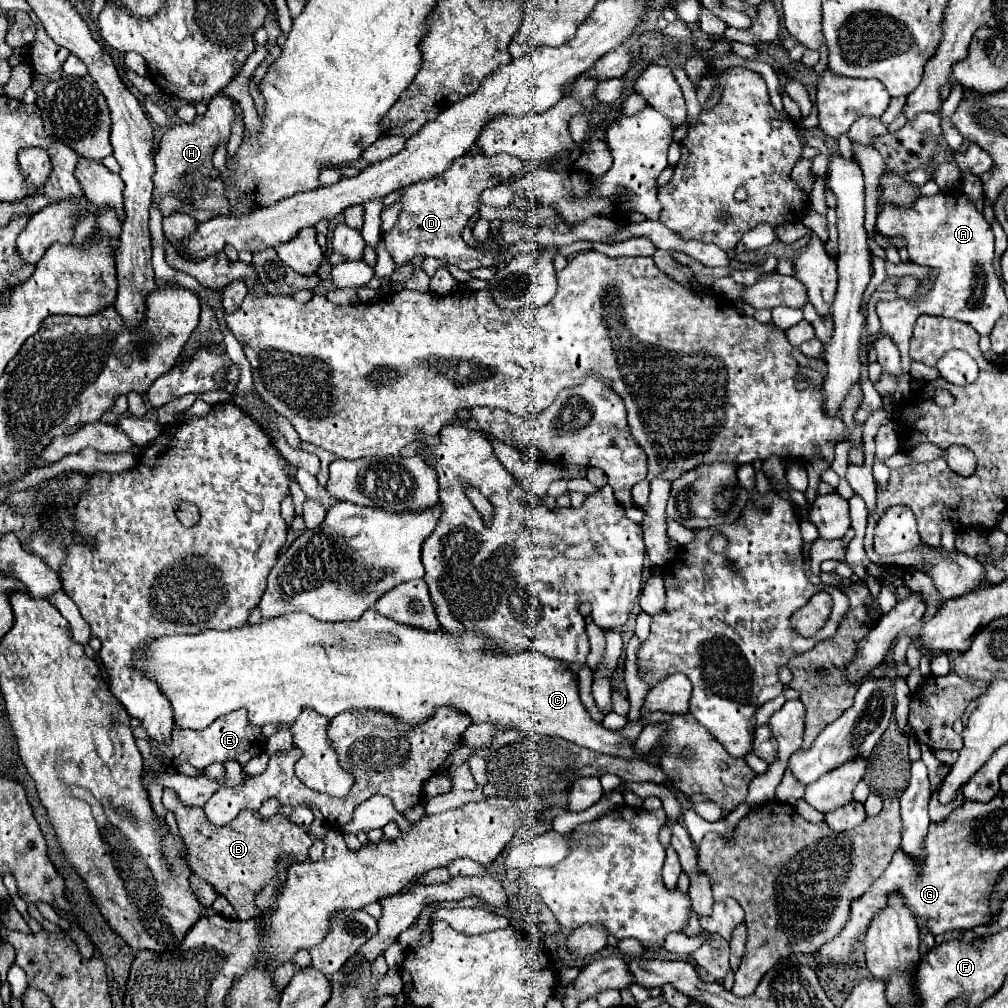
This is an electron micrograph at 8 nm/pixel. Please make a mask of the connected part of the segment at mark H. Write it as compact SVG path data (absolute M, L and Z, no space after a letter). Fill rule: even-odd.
M216 95L208 103L206 115L198 115L192 123L180 123L172 127L158 143L154 151L154 195L152 207L160 209L160 213L186 213L194 217L198 223L212 219L214 215L230 215L228 201L224 197L224 183L220 173L212 165L212 153L220 143L226 143L230 137L230 123L234 121L234 101L224 95ZM186 177L192 177L192 185L188 185Z

